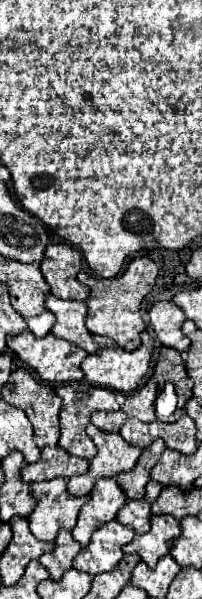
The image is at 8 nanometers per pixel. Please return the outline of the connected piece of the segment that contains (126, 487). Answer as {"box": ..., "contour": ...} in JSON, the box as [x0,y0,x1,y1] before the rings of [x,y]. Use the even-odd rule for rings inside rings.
{"box":[117,439,165,499],"contour":[[[161,439],[153,441],[149,445],[149,457],[147,457],[147,453],[143,453],[139,457],[135,469],[131,469],[129,473],[119,473],[117,483],[121,485],[121,489],[125,491],[125,495],[129,499],[141,499],[145,495],[145,485],[149,481],[149,471],[157,463],[157,459],[163,453],[163,449],[165,449],[165,443]]]}

